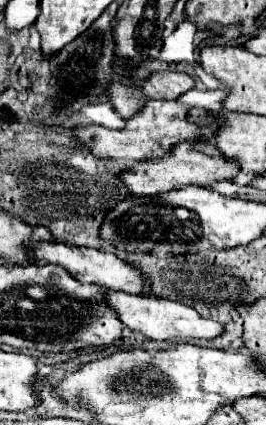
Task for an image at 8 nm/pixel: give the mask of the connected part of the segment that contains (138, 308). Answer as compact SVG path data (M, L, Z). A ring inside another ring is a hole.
M105 291L105 303L111 311L117 313L119 321L129 327L131 331L137 331L149 339L171 339L177 341L177 337L183 339L213 339L221 333L221 323L203 319L193 307L187 307L179 301L153 297L153 295L131 295L123 291Z

